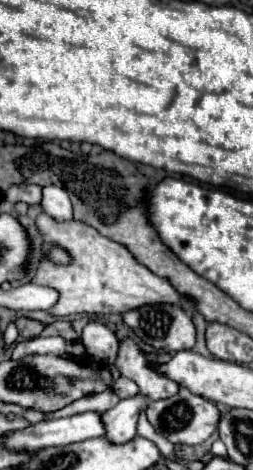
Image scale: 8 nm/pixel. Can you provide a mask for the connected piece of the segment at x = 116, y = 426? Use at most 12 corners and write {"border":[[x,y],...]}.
{"border":[[136,394],[102,414],[106,438],[126,442],[136,436],[138,416],[150,398]]}

